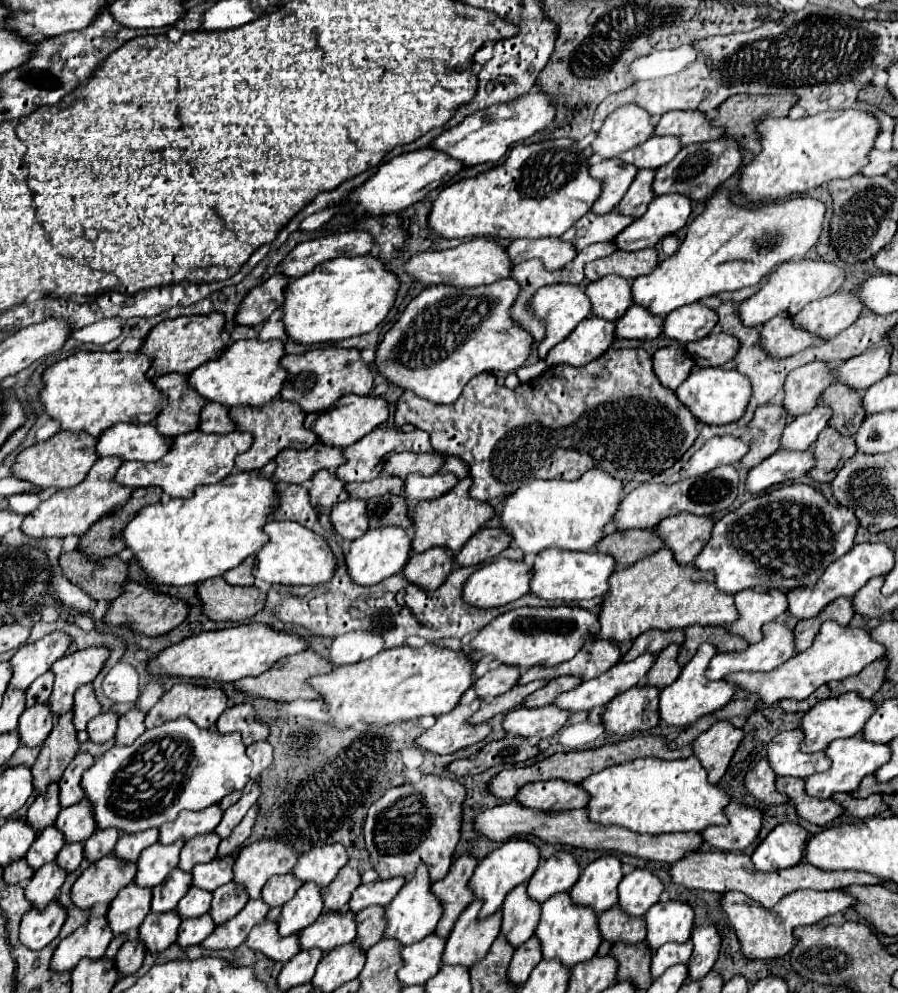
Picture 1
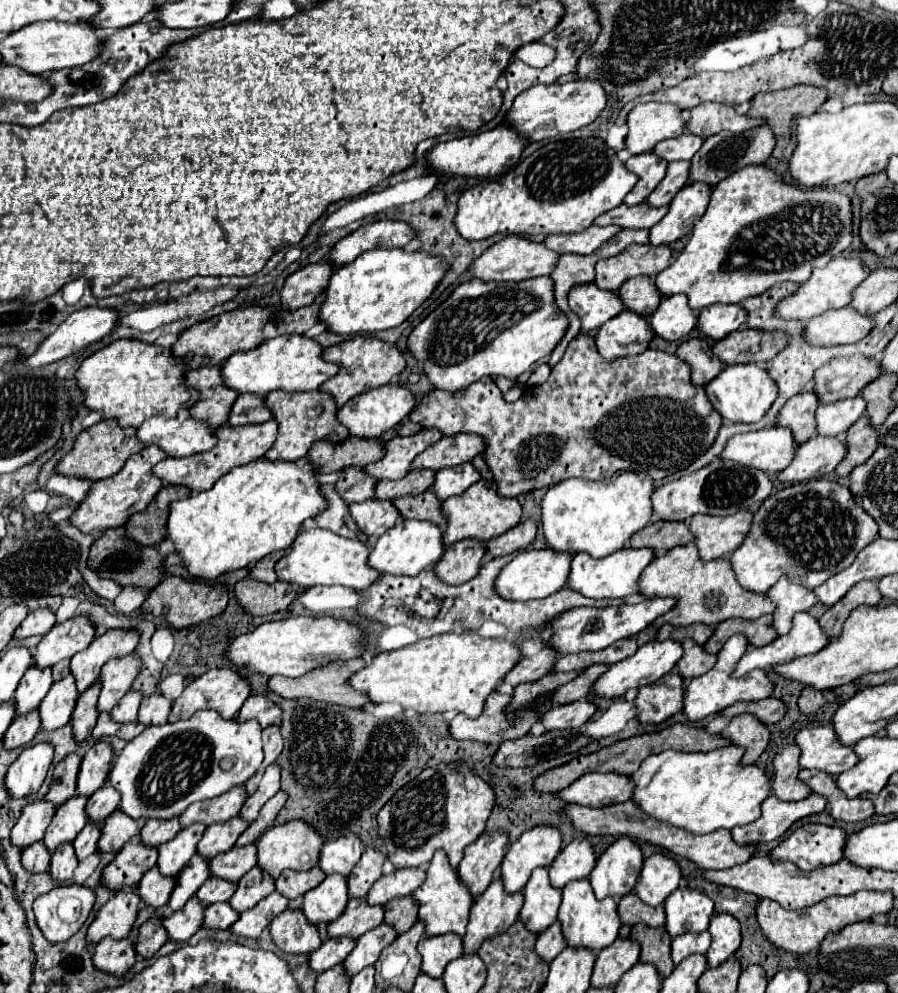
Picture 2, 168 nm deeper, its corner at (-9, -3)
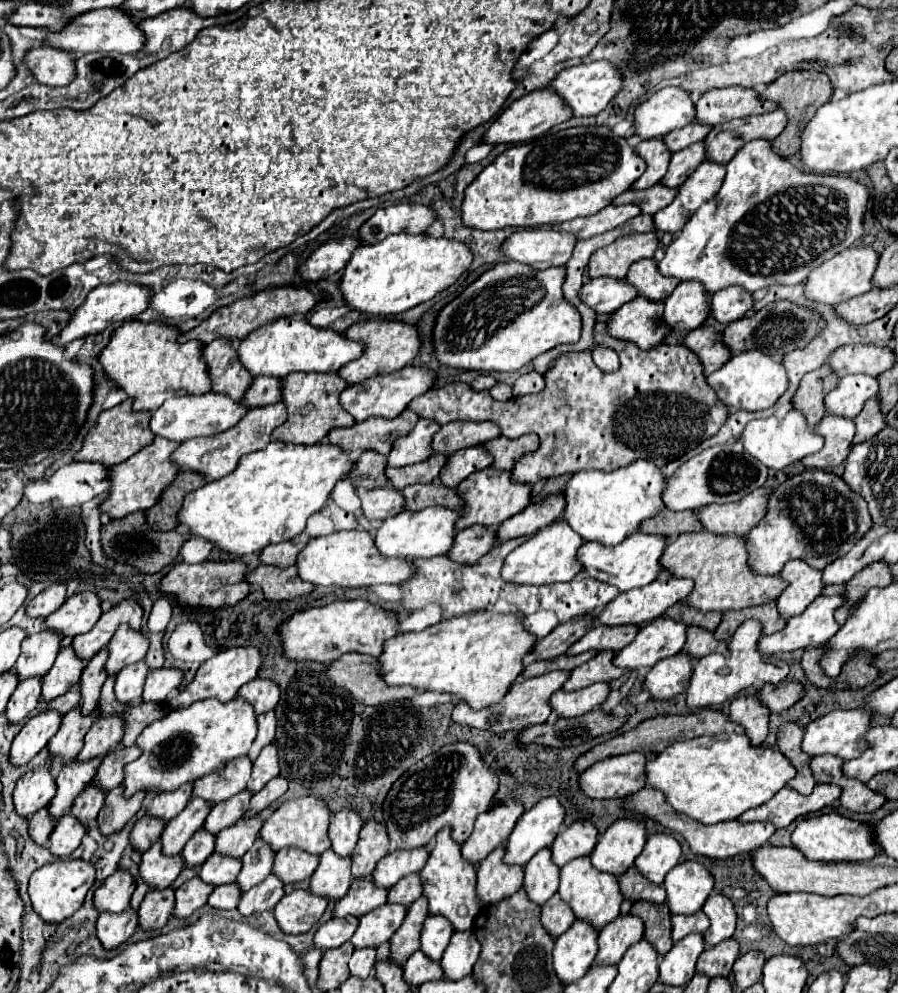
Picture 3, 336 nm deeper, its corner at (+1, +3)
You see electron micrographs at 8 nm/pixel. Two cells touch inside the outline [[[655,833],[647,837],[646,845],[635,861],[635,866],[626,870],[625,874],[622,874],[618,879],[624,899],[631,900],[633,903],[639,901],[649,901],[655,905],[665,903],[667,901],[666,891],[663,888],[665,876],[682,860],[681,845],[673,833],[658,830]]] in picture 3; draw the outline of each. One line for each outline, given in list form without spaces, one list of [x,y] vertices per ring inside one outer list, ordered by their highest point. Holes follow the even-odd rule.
[[[658,830],[655,833],[647,837],[635,865],[647,881],[663,885],[666,874],[682,860],[683,851],[673,833]]]
[[[632,866],[618,879],[620,890],[624,899],[631,902],[649,901],[655,905],[661,905],[667,901],[667,895],[663,885],[654,885],[639,872],[638,867]]]

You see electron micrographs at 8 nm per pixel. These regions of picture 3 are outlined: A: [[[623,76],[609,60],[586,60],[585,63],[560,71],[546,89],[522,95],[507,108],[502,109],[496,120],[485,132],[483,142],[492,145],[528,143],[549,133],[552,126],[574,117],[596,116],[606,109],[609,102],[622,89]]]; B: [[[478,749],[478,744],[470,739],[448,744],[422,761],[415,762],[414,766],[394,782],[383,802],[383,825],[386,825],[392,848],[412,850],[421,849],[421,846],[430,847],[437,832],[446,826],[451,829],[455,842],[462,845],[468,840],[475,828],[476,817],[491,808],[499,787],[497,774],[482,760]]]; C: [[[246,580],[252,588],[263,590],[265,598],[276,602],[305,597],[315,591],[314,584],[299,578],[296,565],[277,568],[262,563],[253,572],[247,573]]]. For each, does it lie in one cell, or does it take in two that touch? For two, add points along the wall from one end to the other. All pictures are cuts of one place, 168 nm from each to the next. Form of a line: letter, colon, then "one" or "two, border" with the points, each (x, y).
A: two, border (548, 88), (556, 92), (566, 102), (566, 106), (573, 115)
B: one
C: one

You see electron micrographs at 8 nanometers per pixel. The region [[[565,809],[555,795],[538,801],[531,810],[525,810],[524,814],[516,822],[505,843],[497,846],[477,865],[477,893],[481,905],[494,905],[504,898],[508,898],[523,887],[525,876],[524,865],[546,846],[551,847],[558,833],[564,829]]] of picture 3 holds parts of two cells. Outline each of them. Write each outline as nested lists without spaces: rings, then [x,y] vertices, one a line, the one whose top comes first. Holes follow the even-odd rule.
[[[555,795],[538,801],[535,806],[532,806],[531,810],[525,810],[524,814],[516,822],[512,834],[505,841],[506,852],[503,862],[506,865],[519,865],[524,867],[540,849],[545,849],[546,846],[551,847],[553,845],[554,839],[558,837],[558,833],[564,829],[564,820],[565,809]]]
[[[505,843],[497,846],[477,865],[477,893],[481,905],[494,905],[504,898],[508,898],[523,887],[525,876],[524,867],[519,865],[506,865],[503,862],[505,856]]]

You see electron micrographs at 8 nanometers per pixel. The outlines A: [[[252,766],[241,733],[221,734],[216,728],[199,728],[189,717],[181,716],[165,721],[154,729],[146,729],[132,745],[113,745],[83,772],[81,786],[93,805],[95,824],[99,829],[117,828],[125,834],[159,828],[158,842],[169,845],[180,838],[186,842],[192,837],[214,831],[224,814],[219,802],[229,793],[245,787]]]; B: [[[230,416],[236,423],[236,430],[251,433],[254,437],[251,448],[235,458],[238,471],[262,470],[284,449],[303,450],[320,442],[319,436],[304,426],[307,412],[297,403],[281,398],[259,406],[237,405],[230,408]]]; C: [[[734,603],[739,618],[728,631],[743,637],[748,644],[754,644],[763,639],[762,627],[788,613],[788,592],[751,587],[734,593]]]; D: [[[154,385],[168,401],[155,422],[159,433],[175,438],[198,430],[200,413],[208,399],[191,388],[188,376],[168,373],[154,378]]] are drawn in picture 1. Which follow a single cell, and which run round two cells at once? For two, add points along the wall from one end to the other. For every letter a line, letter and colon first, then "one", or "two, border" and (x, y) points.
A: two, border (217, 804), (210, 804), (199, 810), (184, 809), (159, 828)
B: one
C: one
D: one

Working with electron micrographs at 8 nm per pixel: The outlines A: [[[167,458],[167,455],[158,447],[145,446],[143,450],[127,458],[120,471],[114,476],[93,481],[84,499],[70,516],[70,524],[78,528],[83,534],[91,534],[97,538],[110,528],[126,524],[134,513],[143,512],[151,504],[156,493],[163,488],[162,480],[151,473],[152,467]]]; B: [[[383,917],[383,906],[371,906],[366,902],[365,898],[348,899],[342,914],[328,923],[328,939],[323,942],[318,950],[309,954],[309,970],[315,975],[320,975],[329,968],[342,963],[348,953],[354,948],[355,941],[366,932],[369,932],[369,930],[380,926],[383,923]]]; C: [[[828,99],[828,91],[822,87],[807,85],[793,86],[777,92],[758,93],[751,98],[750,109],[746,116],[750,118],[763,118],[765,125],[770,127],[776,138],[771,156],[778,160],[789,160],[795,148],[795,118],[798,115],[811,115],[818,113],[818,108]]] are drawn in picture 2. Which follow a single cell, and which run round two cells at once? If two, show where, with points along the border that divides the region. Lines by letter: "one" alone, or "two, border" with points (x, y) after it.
A: one
B: two, border (328, 939), (330, 937), (346, 936), (355, 940)
C: one

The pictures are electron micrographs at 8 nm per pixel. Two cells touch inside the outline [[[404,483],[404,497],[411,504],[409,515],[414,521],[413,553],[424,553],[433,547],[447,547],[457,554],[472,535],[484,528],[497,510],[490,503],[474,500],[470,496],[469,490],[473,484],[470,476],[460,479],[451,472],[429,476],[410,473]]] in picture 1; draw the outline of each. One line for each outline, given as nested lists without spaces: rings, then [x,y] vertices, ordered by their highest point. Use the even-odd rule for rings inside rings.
[[[439,472],[429,476],[410,473],[404,479],[404,497],[411,505],[416,502],[438,499],[444,493],[451,492],[451,489],[458,485],[459,480],[460,478],[451,472]]]
[[[470,476],[460,479],[451,492],[438,499],[416,502],[410,506],[409,515],[413,518],[412,552],[424,553],[433,547],[447,547],[453,554],[465,546],[472,535],[484,528],[485,523],[495,515],[495,508],[488,502],[474,500],[469,493],[473,481]]]

